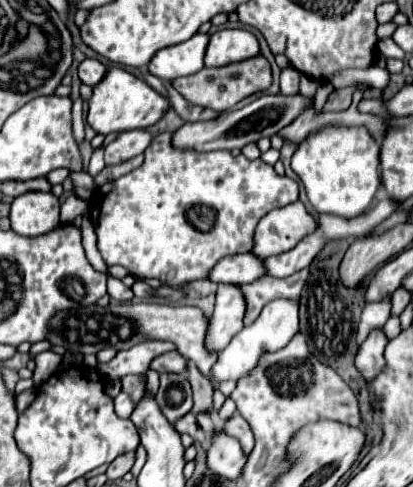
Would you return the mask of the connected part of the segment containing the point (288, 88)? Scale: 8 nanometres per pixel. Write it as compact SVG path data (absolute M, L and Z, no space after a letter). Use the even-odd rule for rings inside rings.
M289 67L281 71L281 93L283 95L295 95L299 93L299 71Z

